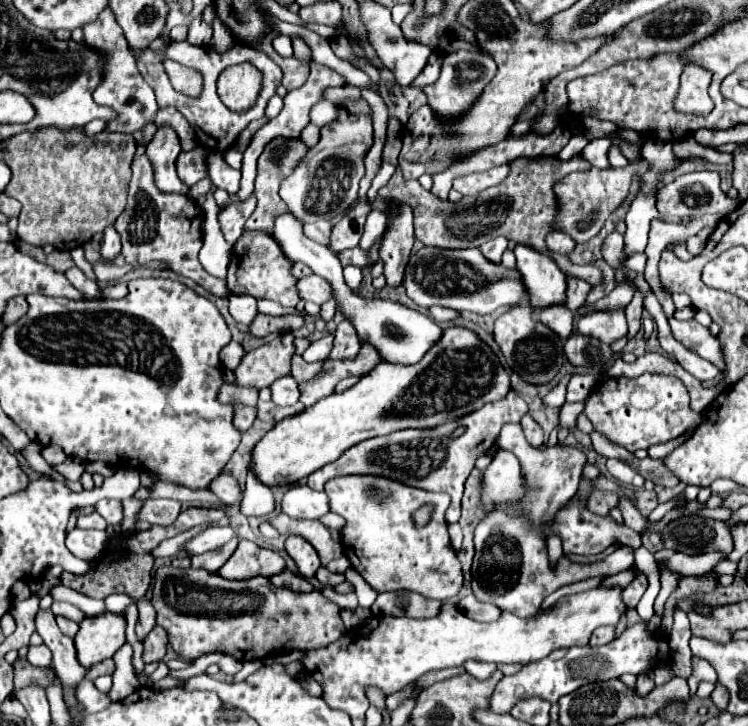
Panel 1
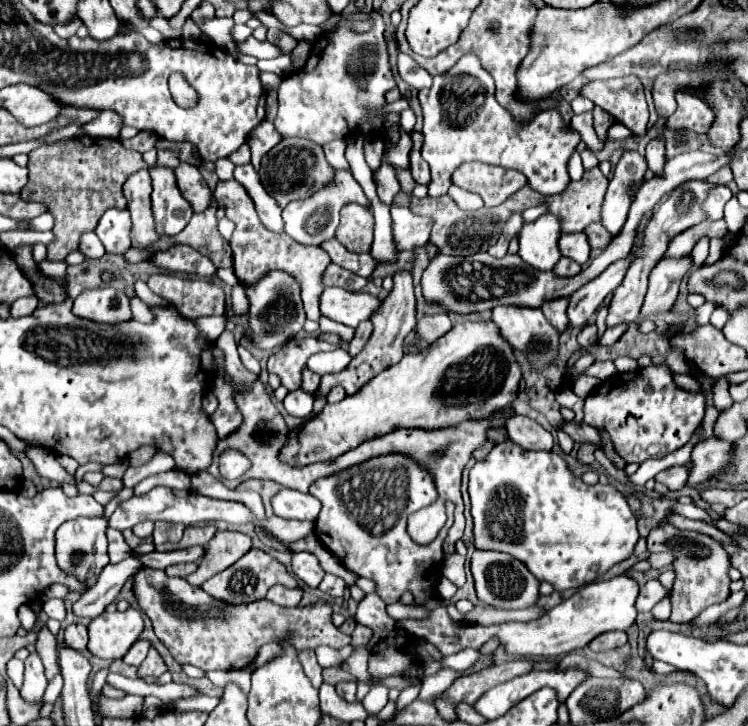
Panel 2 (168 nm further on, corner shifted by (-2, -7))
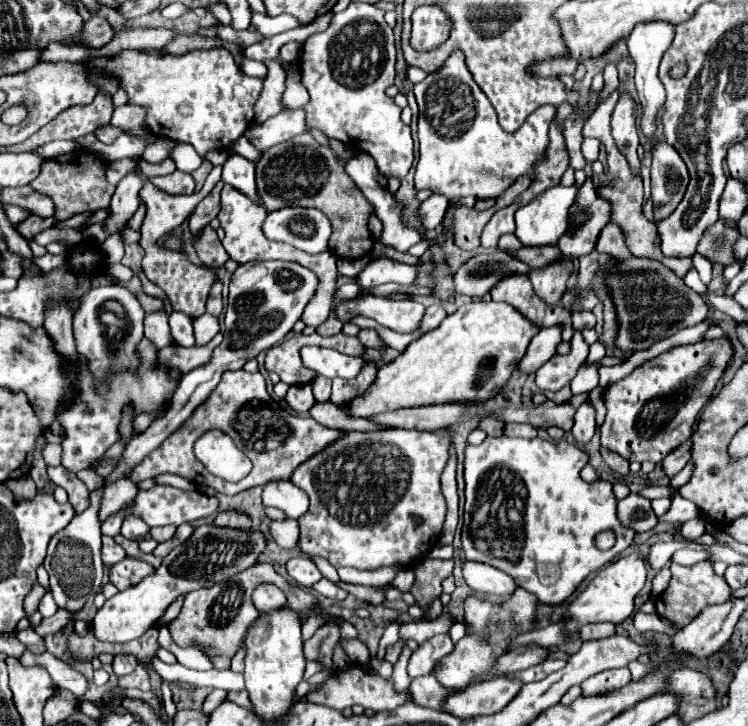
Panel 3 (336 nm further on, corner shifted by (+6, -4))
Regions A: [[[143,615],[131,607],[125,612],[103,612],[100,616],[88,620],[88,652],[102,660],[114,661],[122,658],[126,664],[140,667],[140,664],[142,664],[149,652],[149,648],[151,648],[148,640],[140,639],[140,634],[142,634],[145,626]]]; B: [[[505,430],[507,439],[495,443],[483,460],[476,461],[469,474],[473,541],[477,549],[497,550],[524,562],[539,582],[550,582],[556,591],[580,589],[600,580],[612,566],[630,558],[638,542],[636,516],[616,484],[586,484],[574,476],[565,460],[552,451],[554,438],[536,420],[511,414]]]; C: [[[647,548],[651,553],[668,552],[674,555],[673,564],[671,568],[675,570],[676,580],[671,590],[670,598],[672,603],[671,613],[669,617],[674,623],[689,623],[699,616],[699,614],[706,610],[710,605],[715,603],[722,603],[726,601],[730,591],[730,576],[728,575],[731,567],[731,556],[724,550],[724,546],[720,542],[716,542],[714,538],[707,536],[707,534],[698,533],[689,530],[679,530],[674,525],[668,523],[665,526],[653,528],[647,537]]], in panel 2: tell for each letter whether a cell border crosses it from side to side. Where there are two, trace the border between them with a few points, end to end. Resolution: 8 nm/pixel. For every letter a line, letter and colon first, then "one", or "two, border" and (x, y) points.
A: two, border (139, 639), (127, 650), (123, 658)
B: two, border (507, 439), (511, 439), (528, 450), (551, 451)
C: one

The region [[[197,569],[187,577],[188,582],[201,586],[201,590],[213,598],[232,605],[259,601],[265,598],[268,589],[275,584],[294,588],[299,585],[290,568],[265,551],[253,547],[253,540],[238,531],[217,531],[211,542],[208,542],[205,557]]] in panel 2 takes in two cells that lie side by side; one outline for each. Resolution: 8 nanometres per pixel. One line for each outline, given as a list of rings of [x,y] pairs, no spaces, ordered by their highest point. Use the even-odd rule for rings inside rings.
[[[217,531],[211,542],[208,542],[205,557],[200,561],[198,570],[187,577],[188,582],[201,586],[205,580],[240,560],[252,547],[253,540],[248,535],[238,531]]]
[[[252,547],[240,560],[228,566],[226,570],[218,572],[215,576],[208,578],[201,584],[201,590],[210,594],[220,601],[229,602],[232,605],[247,604],[252,601],[259,601],[265,598],[268,589],[275,584],[283,584],[286,587],[298,587],[297,579],[290,572],[290,568],[285,567],[283,562],[261,549]]]

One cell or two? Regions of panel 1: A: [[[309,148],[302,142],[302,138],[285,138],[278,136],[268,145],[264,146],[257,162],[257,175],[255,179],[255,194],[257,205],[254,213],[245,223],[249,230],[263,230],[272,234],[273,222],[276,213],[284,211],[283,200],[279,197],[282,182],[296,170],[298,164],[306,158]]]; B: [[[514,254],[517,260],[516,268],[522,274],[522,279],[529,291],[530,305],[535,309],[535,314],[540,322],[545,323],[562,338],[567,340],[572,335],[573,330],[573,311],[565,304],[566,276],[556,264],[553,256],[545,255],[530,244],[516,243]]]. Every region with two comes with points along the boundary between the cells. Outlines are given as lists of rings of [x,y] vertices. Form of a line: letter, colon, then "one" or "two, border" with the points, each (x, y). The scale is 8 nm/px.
A: one
B: two, border (564, 304), (551, 303), (535, 310)

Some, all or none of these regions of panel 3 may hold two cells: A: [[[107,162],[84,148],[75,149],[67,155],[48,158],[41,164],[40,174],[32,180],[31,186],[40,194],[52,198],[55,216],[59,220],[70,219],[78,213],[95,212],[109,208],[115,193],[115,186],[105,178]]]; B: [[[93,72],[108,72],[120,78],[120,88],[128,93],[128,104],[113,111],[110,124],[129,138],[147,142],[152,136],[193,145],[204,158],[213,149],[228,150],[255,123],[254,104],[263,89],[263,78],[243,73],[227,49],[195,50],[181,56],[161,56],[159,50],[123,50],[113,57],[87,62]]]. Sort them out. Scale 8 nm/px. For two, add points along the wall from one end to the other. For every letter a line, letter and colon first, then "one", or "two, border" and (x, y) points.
A: one
B: two, border (128, 104), (140, 104), (146, 109), (145, 122), (148, 130), (153, 135)

